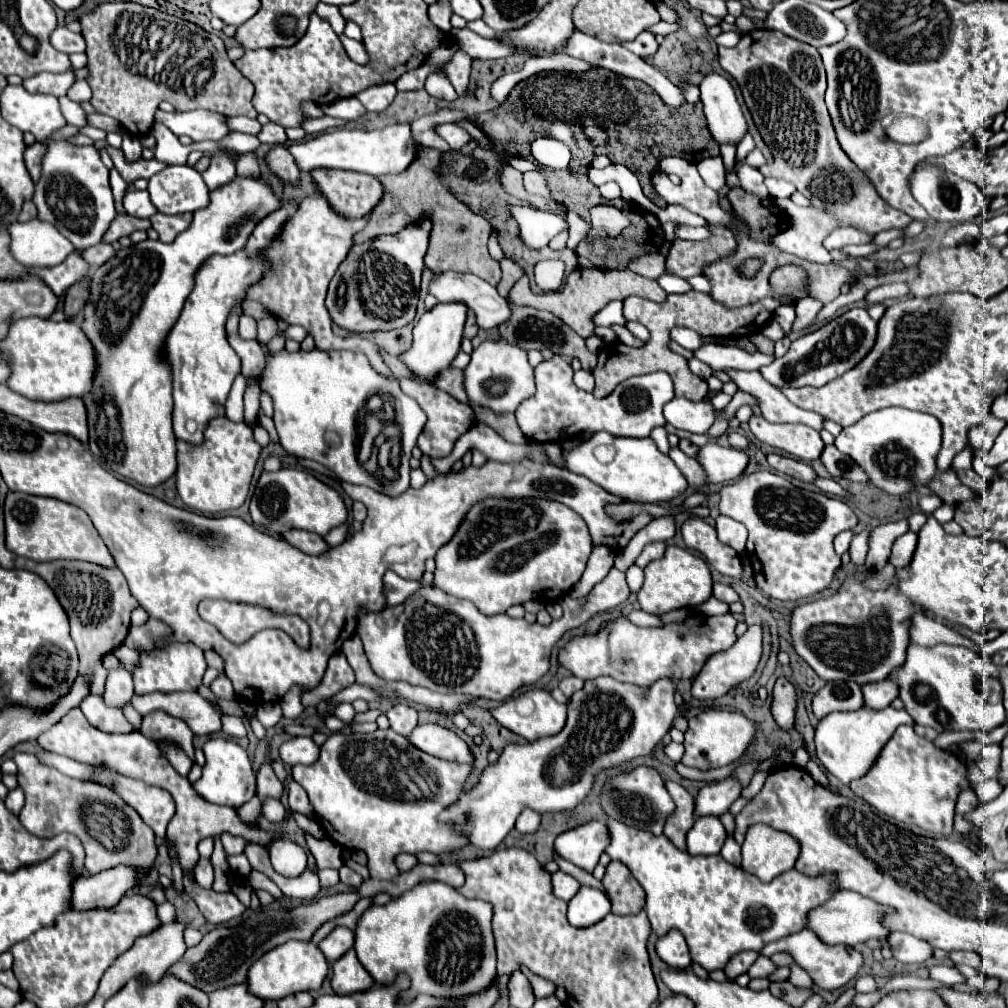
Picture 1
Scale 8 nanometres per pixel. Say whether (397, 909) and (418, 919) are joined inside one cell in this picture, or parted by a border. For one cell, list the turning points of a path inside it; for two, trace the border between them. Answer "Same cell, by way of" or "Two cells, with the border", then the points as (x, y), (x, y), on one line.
Same cell, by way of (407, 914)

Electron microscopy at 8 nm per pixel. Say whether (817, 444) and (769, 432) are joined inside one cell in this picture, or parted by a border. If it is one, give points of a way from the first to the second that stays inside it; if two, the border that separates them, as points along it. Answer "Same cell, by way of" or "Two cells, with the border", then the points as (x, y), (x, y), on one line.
Same cell, by way of (793, 442)

